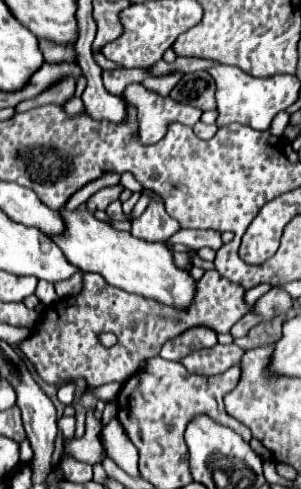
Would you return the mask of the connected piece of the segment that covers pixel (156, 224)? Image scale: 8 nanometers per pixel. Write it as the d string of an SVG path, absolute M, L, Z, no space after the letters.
M143 191L143 193L153 197L153 203L147 207L147 211L139 219L133 221L131 233L137 239L145 239L151 243L165 243L171 235L175 235L181 229L181 225L167 215L163 199L159 199L157 193L153 191Z

